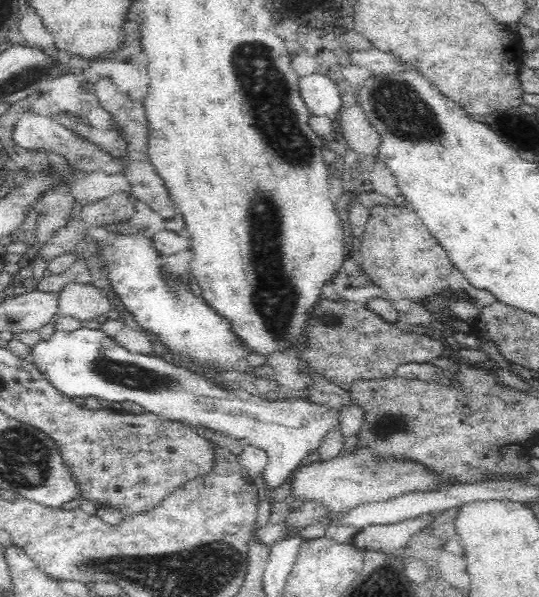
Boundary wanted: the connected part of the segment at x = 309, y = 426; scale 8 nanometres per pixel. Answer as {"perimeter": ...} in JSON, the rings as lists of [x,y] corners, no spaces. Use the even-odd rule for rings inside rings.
{"perimeter":[[[81,327],[75,331],[55,330],[47,338],[32,345],[32,355],[27,357],[33,366],[43,375],[48,383],[60,395],[73,397],[98,397],[106,401],[118,403],[134,402],[144,408],[144,411],[158,413],[164,417],[182,422],[188,426],[212,429],[236,440],[245,440],[246,444],[262,449],[268,455],[268,463],[260,475],[260,487],[276,489],[290,476],[290,473],[312,451],[319,449],[324,435],[339,429],[337,425],[337,410],[326,409],[302,399],[290,398],[269,402],[264,397],[252,396],[246,401],[238,398],[233,390],[220,389],[206,377],[193,373],[186,367],[176,366],[158,355],[130,353],[127,349],[116,345],[98,329]]]}

